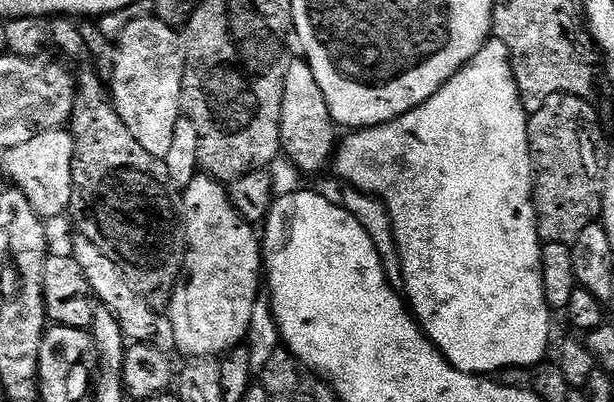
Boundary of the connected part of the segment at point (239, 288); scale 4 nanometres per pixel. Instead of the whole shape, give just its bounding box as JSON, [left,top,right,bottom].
[167,174,263,358]

